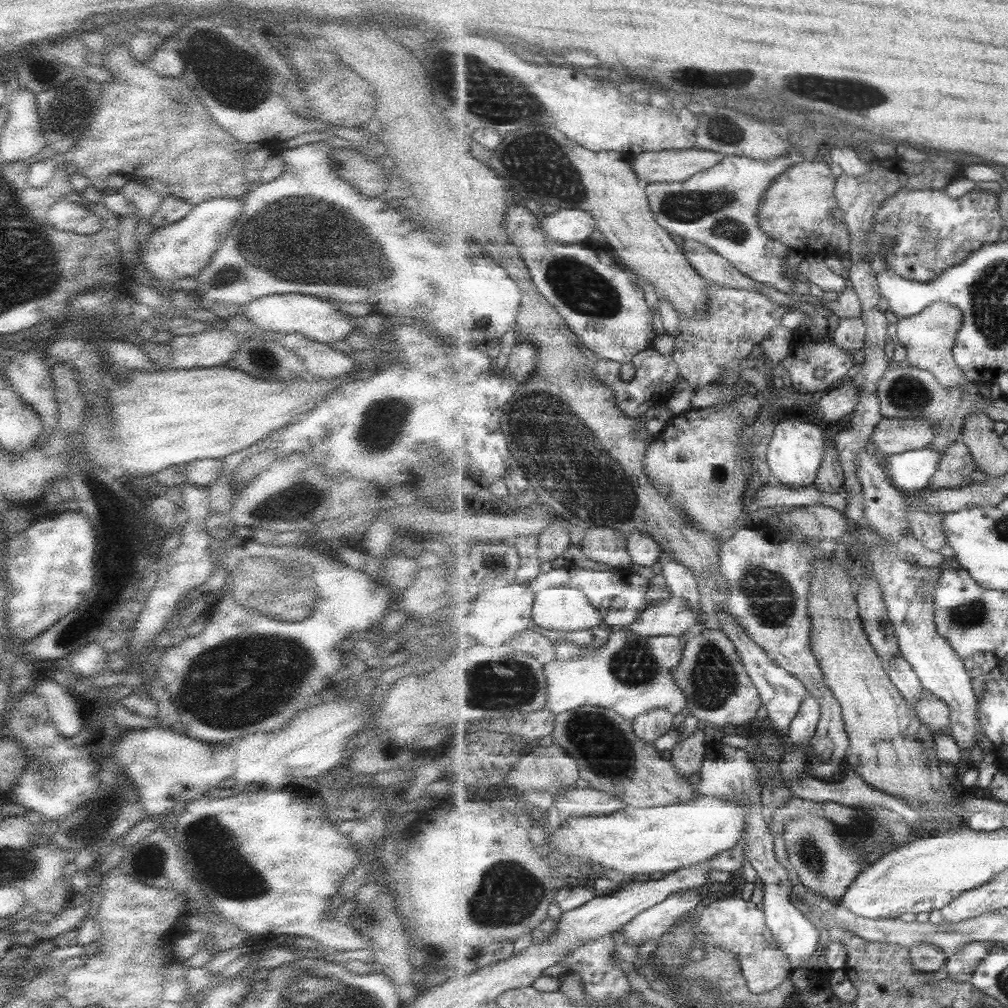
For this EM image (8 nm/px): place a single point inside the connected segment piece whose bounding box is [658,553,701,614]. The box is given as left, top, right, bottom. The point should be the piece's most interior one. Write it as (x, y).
(682, 581)

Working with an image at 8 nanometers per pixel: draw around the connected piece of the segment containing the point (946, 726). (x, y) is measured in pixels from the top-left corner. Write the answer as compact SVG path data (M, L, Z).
M925 689L924 696L914 704L919 718L935 734L950 734L952 728L951 707Z

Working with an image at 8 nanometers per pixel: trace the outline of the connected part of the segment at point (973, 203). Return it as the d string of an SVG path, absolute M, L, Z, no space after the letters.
M900 188L875 213L872 229L865 237L867 255L863 263L873 262L881 249L881 240L889 236L895 244L885 255L887 268L904 278L930 283L982 246L999 242L999 232L1007 224L999 212L997 198L994 192L978 189L955 198L944 190Z

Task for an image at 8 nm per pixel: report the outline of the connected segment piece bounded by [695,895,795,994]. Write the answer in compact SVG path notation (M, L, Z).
M740 896L723 898L711 902L697 916L696 937L706 946L716 946L734 952L748 987L755 994L771 992L781 982L785 982L795 971L789 957L779 948L772 932L766 925L766 914L752 901L743 900Z

